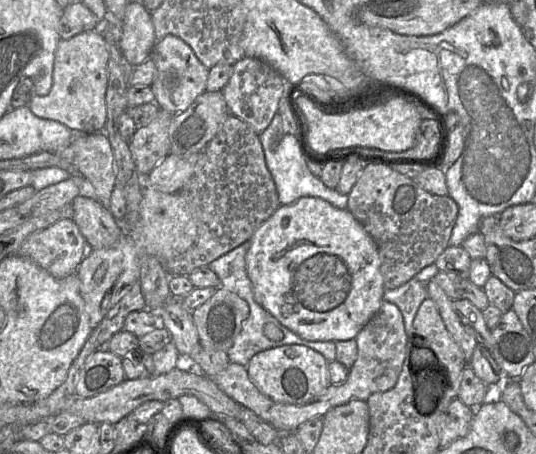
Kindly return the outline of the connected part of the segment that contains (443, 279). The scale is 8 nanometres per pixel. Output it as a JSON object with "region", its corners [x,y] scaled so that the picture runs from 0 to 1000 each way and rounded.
{"region":[[[819,597],[808,615],[843,661],[875,661],[897,685],[912,672],[901,634],[860,612],[851,601]]]}

